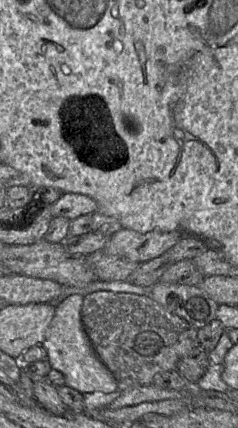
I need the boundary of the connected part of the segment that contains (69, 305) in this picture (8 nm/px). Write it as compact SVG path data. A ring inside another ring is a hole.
M75 294L67 297L63 301L57 301L56 311L54 317L46 331L44 342L42 346L47 351L47 358L52 369L60 371L64 374L66 379L66 386L71 387L82 394L87 393L113 393L120 390L119 384L117 383L114 376L106 368L106 366L97 357L91 342L84 331L81 322L81 309L83 303L83 296Z

